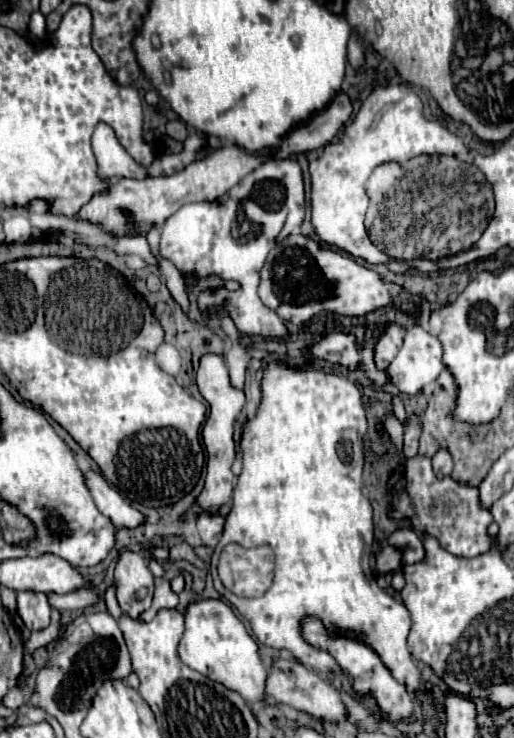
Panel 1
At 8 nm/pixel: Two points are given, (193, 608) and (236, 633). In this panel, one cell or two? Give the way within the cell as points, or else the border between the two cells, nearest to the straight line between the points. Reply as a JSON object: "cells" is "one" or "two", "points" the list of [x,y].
{"cells":"one","points":[[224,609]]}

